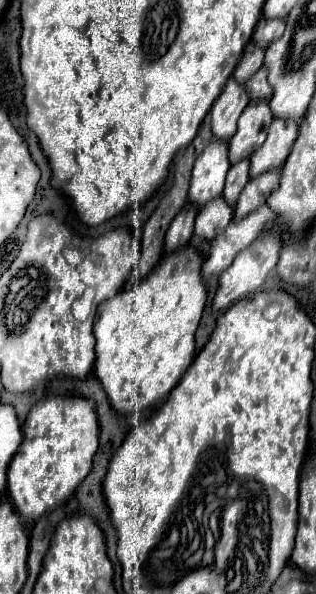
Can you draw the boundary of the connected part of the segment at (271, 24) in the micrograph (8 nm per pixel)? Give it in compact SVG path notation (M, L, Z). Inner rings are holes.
M261 17L257 27L255 27L253 41L257 41L257 45L261 45L261 49L265 49L277 37L281 37L283 31L285 31L285 19L265 19L265 17Z

